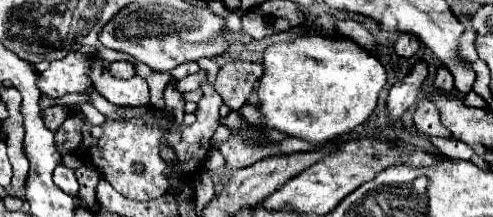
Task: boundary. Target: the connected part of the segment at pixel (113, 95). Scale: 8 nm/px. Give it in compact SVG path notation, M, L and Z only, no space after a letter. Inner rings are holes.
M96 59L98 65L94 65L94 89L100 91L102 97L106 97L114 105L130 105L138 107L140 103L148 103L148 83L134 75L132 79L116 79L108 73L108 63L104 59Z

